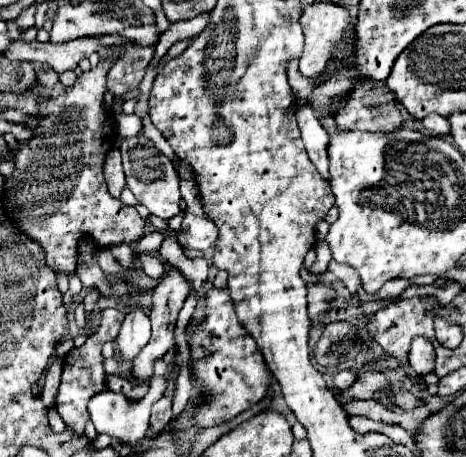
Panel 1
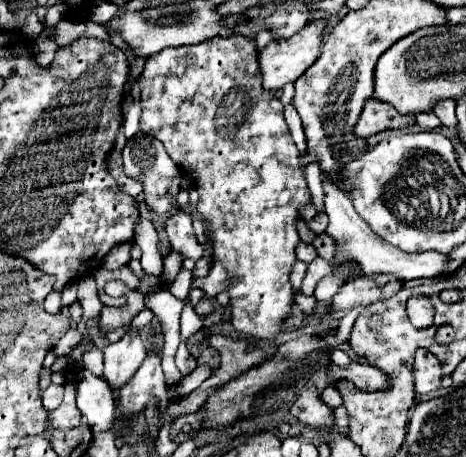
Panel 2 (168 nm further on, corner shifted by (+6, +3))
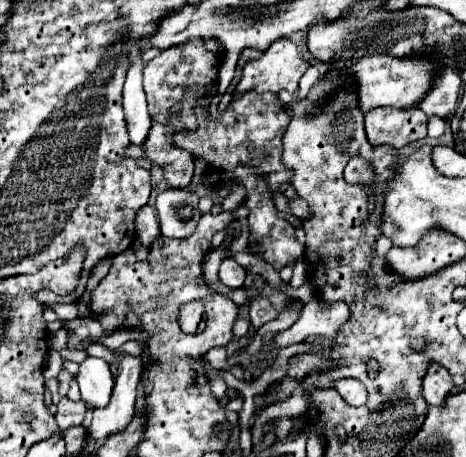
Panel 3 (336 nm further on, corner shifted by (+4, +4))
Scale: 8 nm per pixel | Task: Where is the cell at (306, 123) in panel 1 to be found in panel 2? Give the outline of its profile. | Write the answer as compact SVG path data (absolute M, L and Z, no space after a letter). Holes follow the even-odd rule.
M322 173L322 187L324 187L324 203L326 203L326 215L330 217L330 223L328 223L328 235L336 237L336 239L342 239L344 241L344 251L340 251L340 255L334 257L334 261L328 262L320 256L316 257L312 263L308 265L306 277L302 281L300 291L304 295L312 295L314 291L314 285L318 283L326 275L330 275L332 271L332 265L338 265L346 259L356 259L364 271L366 277L374 279L382 273L390 273L398 279L418 279L418 277L436 277L440 275L446 265L450 263L448 255L444 253L438 253L438 251L428 251L428 253L404 253L404 251L398 251L396 247L384 243L382 239L376 239L376 235L372 235L370 227L360 219L360 215L356 215L354 207L352 207L352 201L348 199L348 195L338 187L338 183L328 175L328 173ZM314 279L314 281L312 281Z

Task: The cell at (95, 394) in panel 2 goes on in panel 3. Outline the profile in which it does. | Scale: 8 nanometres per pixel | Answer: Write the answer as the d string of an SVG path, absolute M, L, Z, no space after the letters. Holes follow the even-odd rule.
M86 358L80 364L76 374L76 382L82 392L82 400L92 404L94 408L108 406L114 378L108 364L102 358Z

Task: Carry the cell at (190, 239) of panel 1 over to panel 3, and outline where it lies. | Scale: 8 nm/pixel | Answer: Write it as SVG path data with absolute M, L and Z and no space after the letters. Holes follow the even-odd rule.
M168 188L156 198L156 212L160 220L160 230L170 238L186 238L194 232L200 210L198 194L188 188Z

